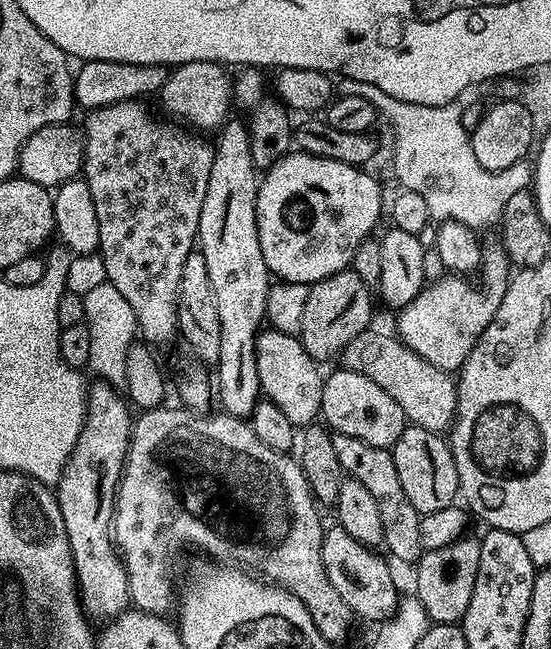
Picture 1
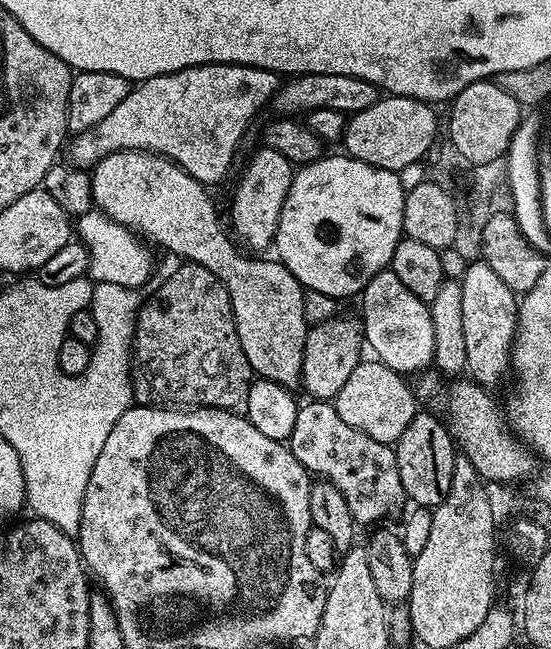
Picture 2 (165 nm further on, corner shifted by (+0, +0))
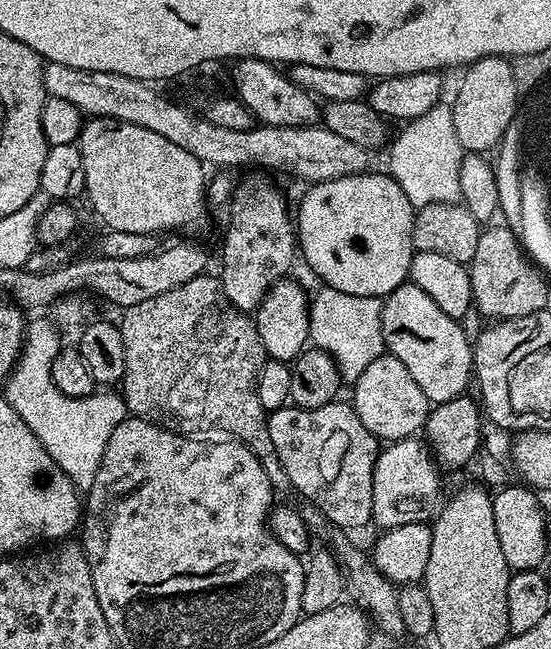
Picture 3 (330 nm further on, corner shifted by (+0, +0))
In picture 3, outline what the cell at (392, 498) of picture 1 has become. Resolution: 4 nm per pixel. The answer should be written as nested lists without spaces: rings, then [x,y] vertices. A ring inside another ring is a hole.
[[[340,403],[317,408],[285,406],[274,410],[268,413],[268,433],[288,484],[296,487],[329,525],[353,530],[372,524],[374,466],[382,444],[362,426],[362,418],[358,418],[351,403]]]

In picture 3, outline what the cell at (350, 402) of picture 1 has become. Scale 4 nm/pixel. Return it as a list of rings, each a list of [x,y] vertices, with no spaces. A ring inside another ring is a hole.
[[[390,355],[379,356],[362,370],[362,374],[351,385],[350,403],[353,410],[362,418],[362,426],[370,430],[381,442],[395,442],[415,437],[428,420],[430,401],[422,394],[422,386],[414,382],[410,370]]]

